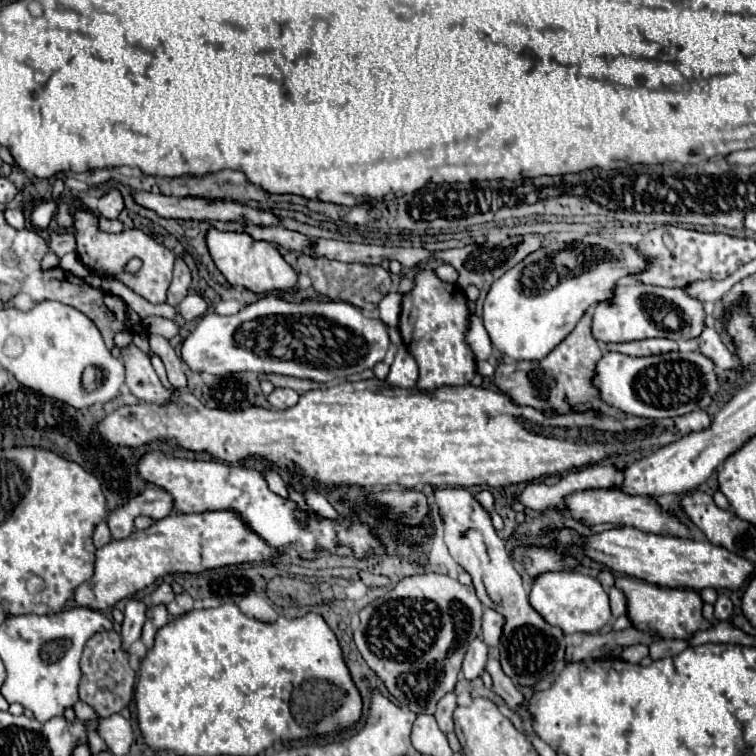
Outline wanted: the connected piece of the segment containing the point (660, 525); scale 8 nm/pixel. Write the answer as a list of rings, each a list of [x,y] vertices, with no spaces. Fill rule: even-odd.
[[[592,489],[592,491],[578,491],[566,497],[566,513],[576,521],[586,523],[610,523],[610,525],[628,525],[636,527],[646,533],[658,535],[672,535],[672,537],[688,537],[690,529],[670,511],[662,509],[656,497],[642,497],[642,495],[626,495],[620,489]]]

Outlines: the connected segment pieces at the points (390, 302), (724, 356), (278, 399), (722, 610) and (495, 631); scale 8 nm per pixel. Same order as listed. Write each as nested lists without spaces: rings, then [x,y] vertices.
[[[388,293],[382,301],[380,301],[380,319],[388,325],[388,327],[398,327],[398,317],[400,317],[400,301],[402,301],[402,293]]]
[[[704,325],[700,337],[696,337],[696,343],[698,343],[698,351],[702,355],[706,355],[716,365],[716,371],[720,371],[720,369],[734,369],[736,367],[734,355],[720,341],[720,335],[716,333],[714,327]]]
[[[274,389],[270,393],[268,401],[274,409],[288,409],[288,407],[298,403],[298,393],[292,391],[292,389]]]
[[[718,595],[718,601],[714,603],[714,619],[728,621],[730,615],[732,615],[732,601],[726,595]]]
[[[484,609],[482,617],[482,633],[484,633],[484,643],[490,647],[498,647],[498,639],[502,633],[504,617],[492,609]]]

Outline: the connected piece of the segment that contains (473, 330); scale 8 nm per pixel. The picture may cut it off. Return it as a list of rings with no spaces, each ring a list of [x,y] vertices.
[[[472,315],[468,321],[468,333],[464,335],[464,341],[468,341],[468,347],[472,349],[476,361],[488,361],[492,355],[492,343],[490,337],[480,321],[478,315]]]

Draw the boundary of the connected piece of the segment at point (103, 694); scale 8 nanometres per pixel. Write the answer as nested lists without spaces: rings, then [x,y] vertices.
[[[100,631],[86,641],[80,659],[80,669],[82,669],[80,701],[94,707],[100,717],[120,713],[122,707],[126,707],[132,701],[136,673],[130,669],[128,653],[120,649],[120,635],[116,631]]]

